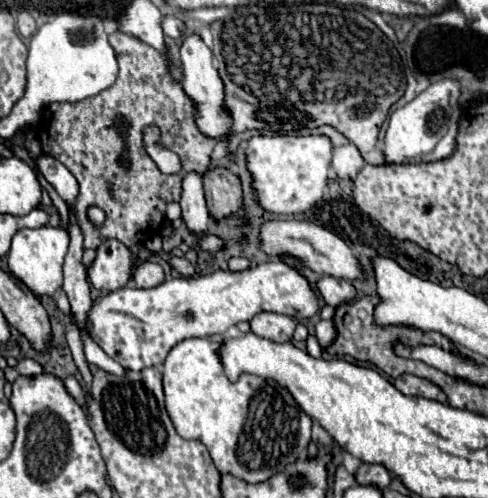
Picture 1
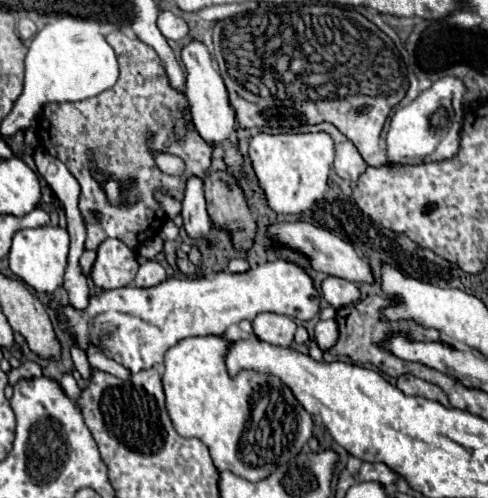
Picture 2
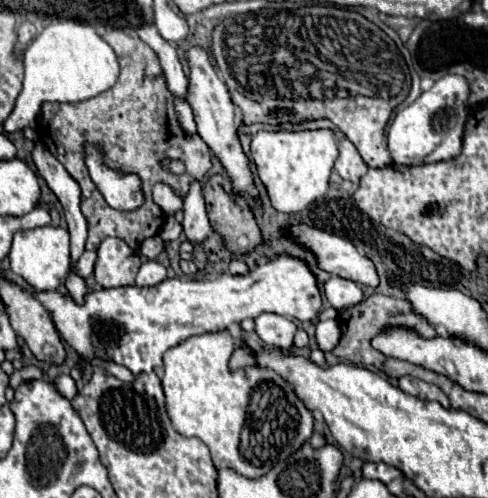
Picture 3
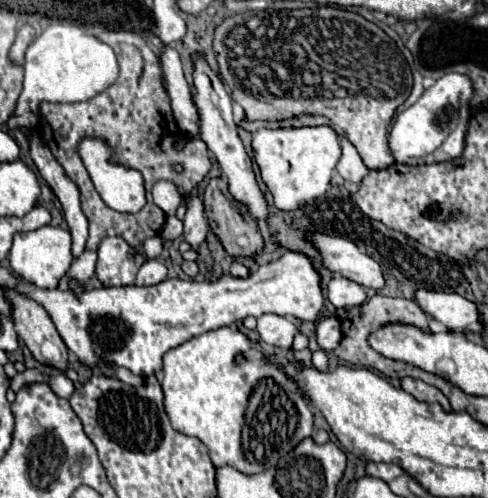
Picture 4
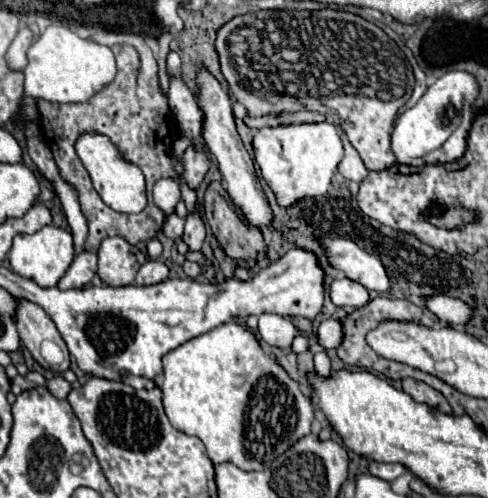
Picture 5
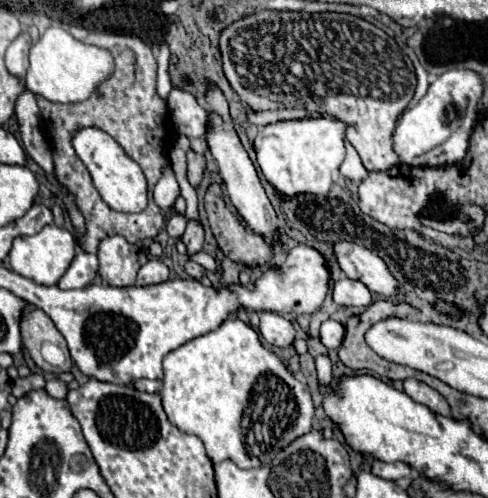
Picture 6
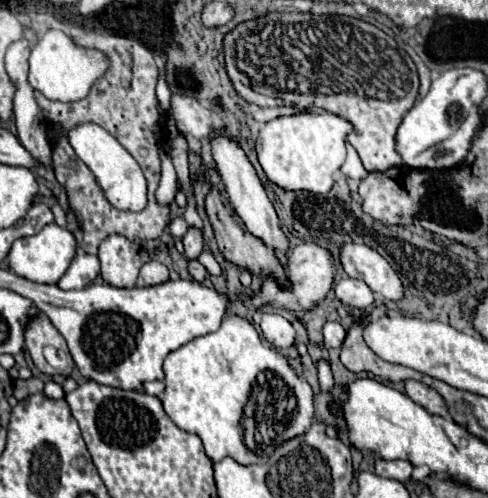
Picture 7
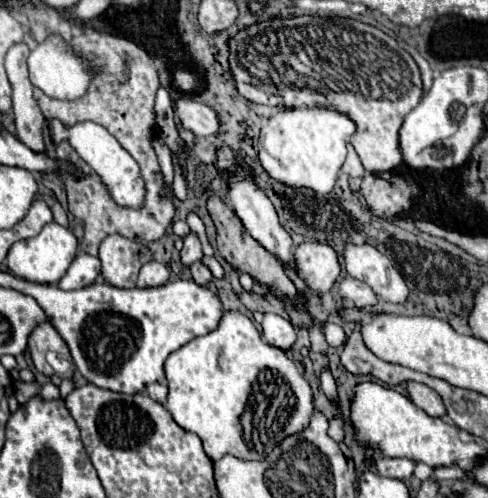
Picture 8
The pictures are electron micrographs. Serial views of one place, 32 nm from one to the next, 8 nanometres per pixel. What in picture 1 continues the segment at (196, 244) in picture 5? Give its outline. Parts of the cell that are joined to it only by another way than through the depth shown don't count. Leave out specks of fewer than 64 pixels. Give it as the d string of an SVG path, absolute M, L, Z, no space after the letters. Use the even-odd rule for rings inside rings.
M196 172L188 174L182 182L180 206L182 206L184 224L190 230L190 234L194 234L194 236L206 234L210 214L206 210L206 200L204 200L204 192L202 192L202 176L198 176Z

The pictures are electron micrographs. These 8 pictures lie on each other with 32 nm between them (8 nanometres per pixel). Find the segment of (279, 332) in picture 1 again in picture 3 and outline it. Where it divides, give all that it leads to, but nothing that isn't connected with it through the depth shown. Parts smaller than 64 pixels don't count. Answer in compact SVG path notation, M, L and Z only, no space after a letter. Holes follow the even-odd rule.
M260 314L256 318L256 334L266 344L288 350L296 334L296 324L280 314Z

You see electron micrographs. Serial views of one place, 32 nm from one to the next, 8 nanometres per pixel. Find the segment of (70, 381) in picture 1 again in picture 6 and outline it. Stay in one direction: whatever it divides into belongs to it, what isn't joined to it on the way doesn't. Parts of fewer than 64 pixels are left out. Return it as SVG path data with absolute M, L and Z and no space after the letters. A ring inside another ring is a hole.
M48 380L46 382L46 392L52 396L52 398L64 398L68 388L64 382L58 382L58 380Z

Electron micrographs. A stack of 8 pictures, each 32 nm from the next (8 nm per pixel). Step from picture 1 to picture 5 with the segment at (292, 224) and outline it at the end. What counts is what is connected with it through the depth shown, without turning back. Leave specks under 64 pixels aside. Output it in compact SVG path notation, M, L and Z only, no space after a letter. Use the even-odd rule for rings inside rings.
M344 238L322 240L322 244L330 256L330 262L338 270L342 270L346 278L356 280L368 290L376 290L378 294L386 294L388 290L392 290L392 278L378 256L364 252L364 248Z

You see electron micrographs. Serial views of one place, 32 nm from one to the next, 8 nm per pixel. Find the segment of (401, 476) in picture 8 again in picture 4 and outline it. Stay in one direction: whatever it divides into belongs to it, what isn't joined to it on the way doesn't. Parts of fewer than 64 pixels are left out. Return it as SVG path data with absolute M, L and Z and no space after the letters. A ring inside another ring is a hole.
M368 462L366 464L366 472L374 478L380 478L384 482L392 482L394 478L402 476L404 470L398 464L376 464L376 462Z

